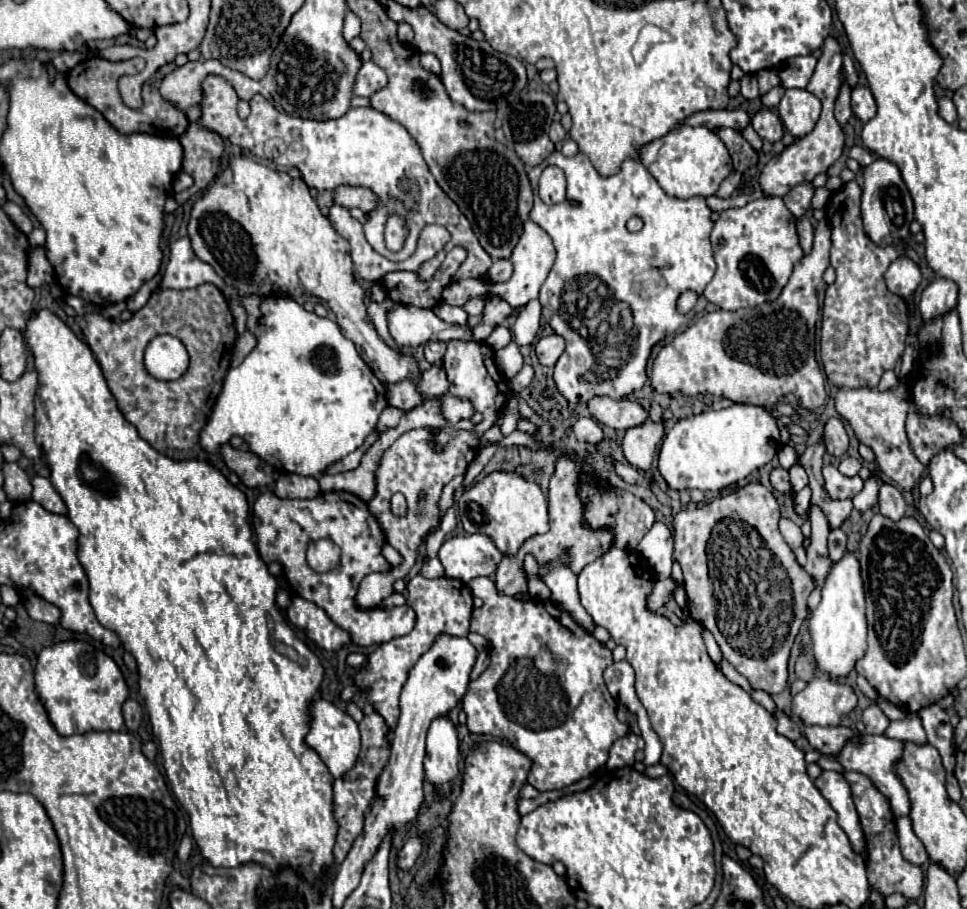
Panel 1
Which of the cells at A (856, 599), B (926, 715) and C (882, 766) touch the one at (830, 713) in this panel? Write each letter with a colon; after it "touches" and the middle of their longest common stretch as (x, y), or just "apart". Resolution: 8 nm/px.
A: touches (829, 675)
B: apart
C: apart

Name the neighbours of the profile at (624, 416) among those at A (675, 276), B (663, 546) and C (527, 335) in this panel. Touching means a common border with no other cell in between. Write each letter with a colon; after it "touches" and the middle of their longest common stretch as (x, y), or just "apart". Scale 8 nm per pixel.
A: touches (608, 397)
B: apart
C: apart

